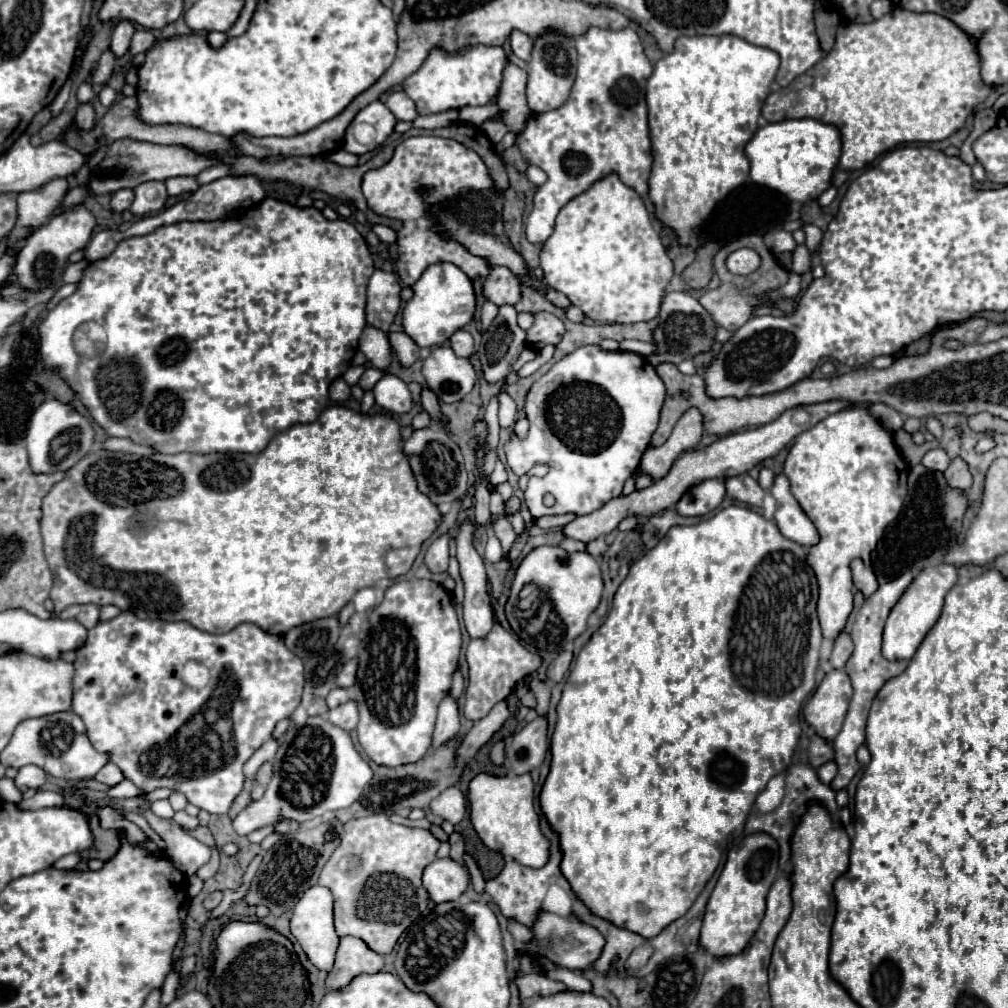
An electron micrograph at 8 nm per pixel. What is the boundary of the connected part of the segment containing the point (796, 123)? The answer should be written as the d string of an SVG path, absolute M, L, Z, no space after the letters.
M813 118L783 120L759 128L745 146L751 164L751 180L785 194L791 202L817 200L829 186L841 156L841 134L833 124Z

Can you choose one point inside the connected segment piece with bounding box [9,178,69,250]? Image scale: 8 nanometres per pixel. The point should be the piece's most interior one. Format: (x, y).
(35, 208)

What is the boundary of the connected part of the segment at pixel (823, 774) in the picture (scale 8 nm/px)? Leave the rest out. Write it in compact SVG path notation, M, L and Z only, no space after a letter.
M827 762L827 764L823 764L823 766L817 770L817 774L819 774L821 782L829 784L829 782L835 778L835 774L837 774L837 764L835 764L835 762Z

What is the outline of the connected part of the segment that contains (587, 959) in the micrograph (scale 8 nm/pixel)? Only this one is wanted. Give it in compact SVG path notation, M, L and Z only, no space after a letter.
M543 912L539 916L539 920L533 928L533 934L535 934L535 940L523 944L523 950L531 952L533 956L543 954L549 960L553 960L555 964L569 968L569 970L577 970L577 968L587 970L599 958L603 942L605 942L603 936L595 928L589 928L573 918L563 918L563 916L557 916L551 912Z

